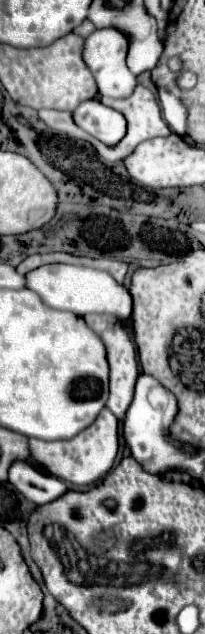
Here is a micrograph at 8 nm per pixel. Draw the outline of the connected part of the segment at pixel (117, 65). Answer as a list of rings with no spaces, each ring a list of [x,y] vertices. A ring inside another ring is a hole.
[[[114,28],[96,30],[86,38],[82,56],[84,56],[86,66],[92,70],[94,78],[96,78],[96,84],[98,84],[98,92],[102,96],[128,98],[134,92],[136,76],[126,66],[126,52],[128,52],[128,40],[126,40],[126,36],[122,32],[118,32]]]

